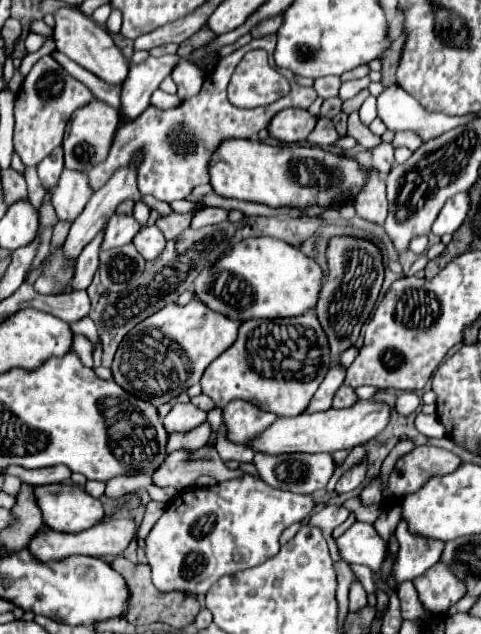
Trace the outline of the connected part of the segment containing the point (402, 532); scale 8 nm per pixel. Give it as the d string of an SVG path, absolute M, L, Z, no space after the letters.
M399 522L395 530L397 542L399 542L399 554L397 562L393 566L393 580L395 588L405 580L415 580L423 572L427 572L431 566L435 566L443 552L443 542L439 540L423 540L413 536L407 530L405 522Z

